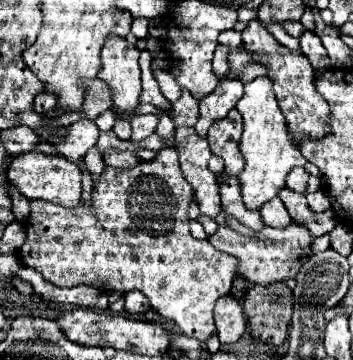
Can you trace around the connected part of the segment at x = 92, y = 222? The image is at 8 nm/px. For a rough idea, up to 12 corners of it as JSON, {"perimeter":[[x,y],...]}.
{"perimeter":[[176,148],[30,202],[24,266],[140,290],[204,342],[238,260],[188,228]]}

